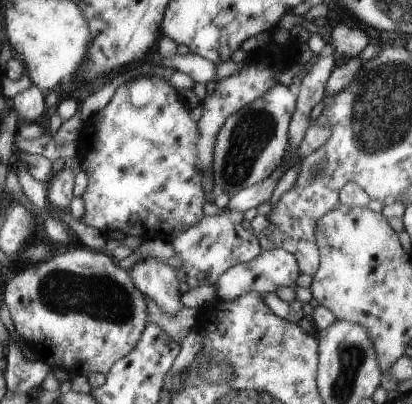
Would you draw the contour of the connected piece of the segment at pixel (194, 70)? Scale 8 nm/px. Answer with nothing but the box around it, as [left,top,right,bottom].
[161,52,217,87]

